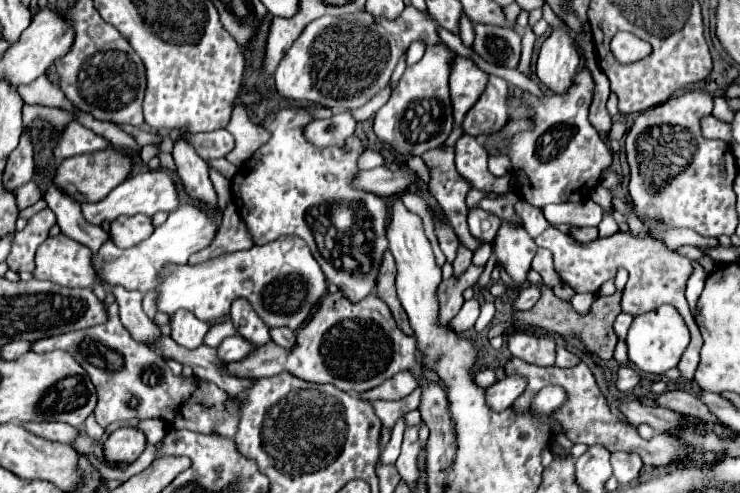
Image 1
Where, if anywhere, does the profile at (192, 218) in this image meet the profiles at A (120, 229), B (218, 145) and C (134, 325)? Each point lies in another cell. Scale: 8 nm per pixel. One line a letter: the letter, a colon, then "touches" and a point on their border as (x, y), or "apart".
A: touches (132, 245)
B: apart
C: touches (127, 289)

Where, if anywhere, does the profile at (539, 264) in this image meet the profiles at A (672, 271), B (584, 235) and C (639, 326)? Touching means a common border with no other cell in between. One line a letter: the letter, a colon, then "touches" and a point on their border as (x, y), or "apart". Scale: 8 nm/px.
A: touches (552, 260)
B: apart
C: apart

